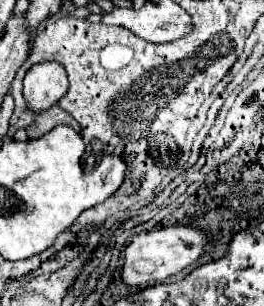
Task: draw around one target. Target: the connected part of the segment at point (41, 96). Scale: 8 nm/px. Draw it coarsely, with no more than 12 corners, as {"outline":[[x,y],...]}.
{"outline":[[59,62],[31,66],[23,94],[33,112],[47,110],[67,92]]}

